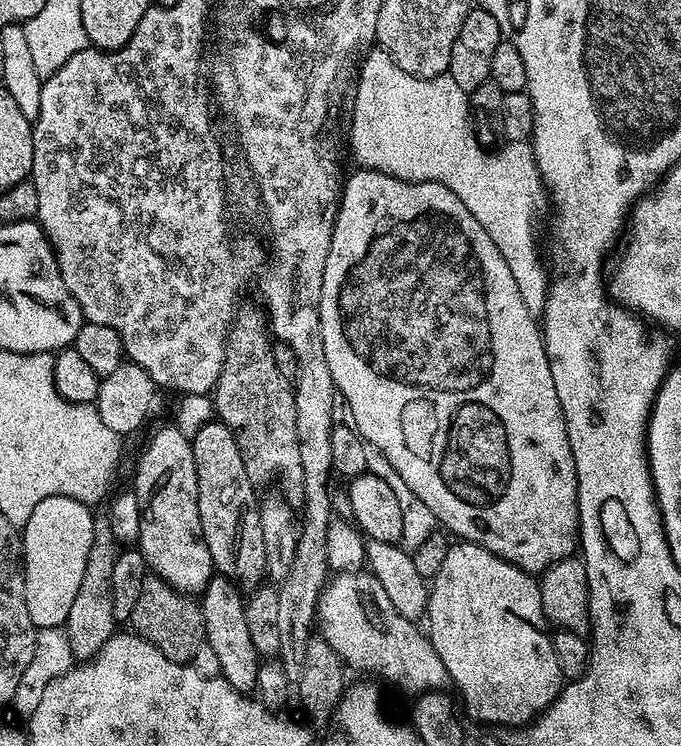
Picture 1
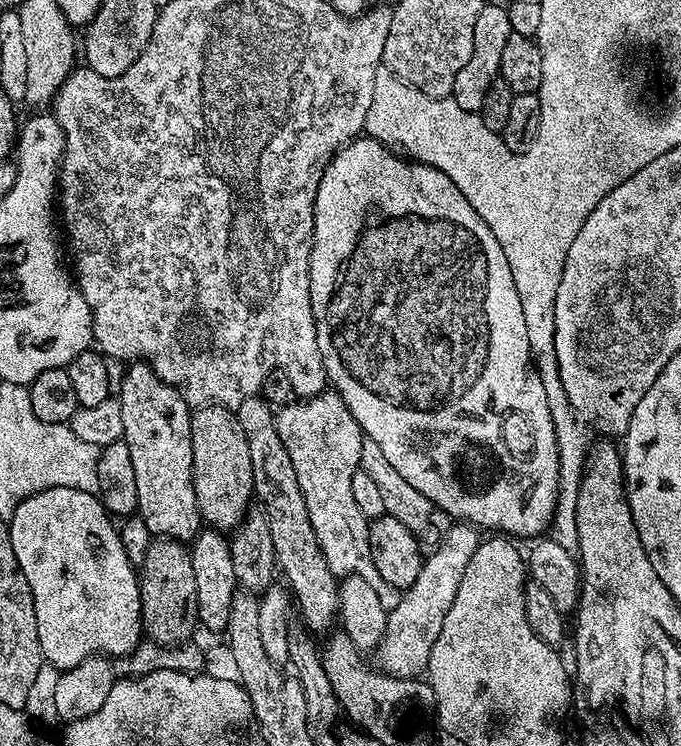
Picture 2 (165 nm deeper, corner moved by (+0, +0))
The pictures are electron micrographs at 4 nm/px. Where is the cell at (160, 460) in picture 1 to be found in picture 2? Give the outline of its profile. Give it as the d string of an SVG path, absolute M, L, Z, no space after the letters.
M132 362L124 372L124 381L119 381L118 399L122 406L122 439L130 446L130 462L134 462L134 482L138 485L136 512L146 522L146 526L156 538L167 538L181 542L191 542L200 535L202 521L192 481L192 412L190 405L180 396L179 390L172 387L148 364Z

